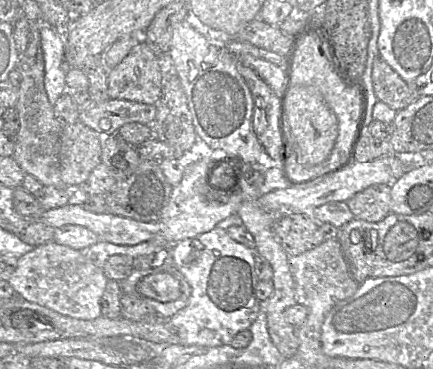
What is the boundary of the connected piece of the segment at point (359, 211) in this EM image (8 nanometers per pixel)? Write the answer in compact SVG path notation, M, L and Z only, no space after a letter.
M372 185L347 201L356 219L376 223L391 212L391 185Z

